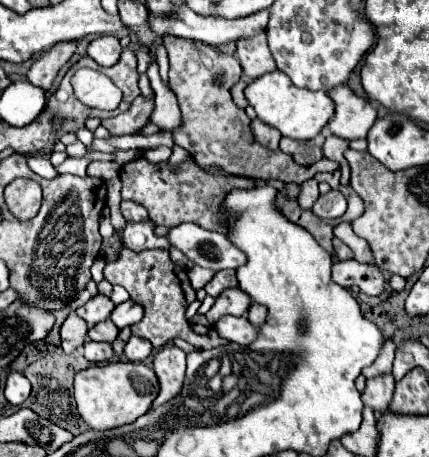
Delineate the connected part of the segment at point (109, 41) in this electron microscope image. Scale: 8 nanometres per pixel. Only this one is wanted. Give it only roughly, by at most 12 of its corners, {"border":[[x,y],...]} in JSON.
{"border":[[116,36],[90,42],[88,56],[100,66],[114,66],[122,46]]}

